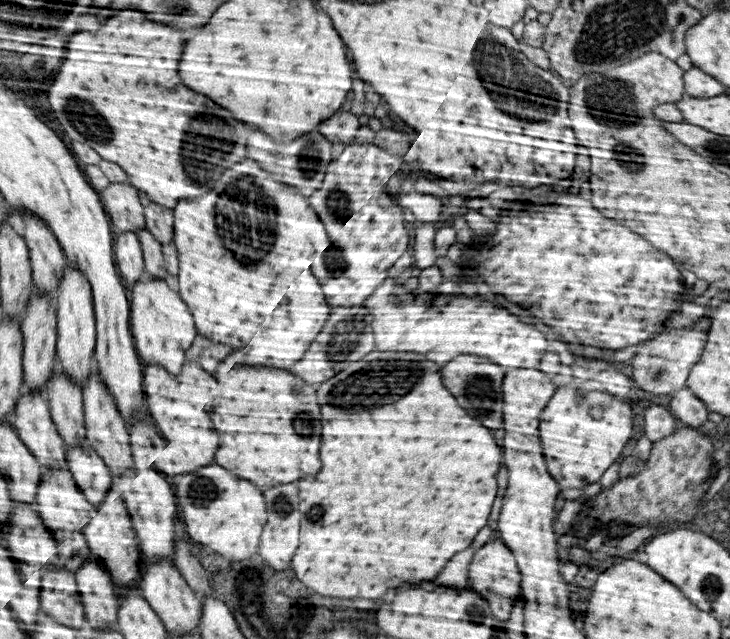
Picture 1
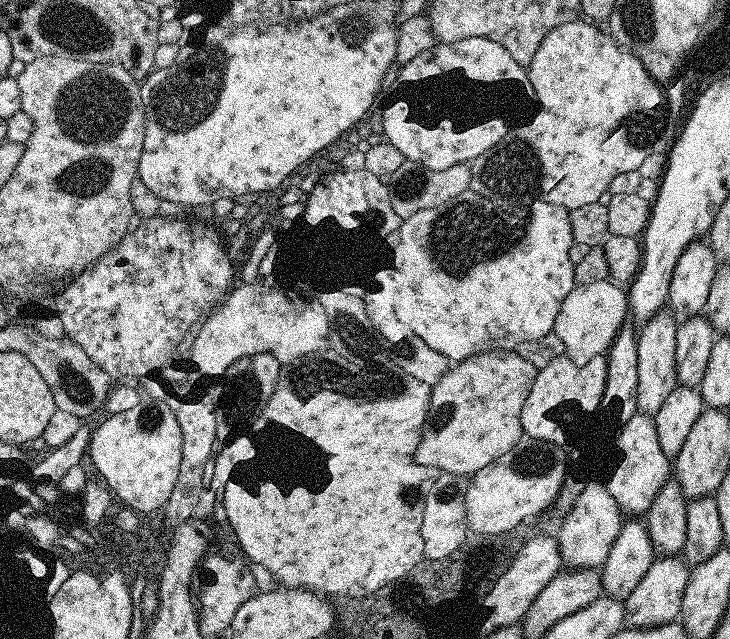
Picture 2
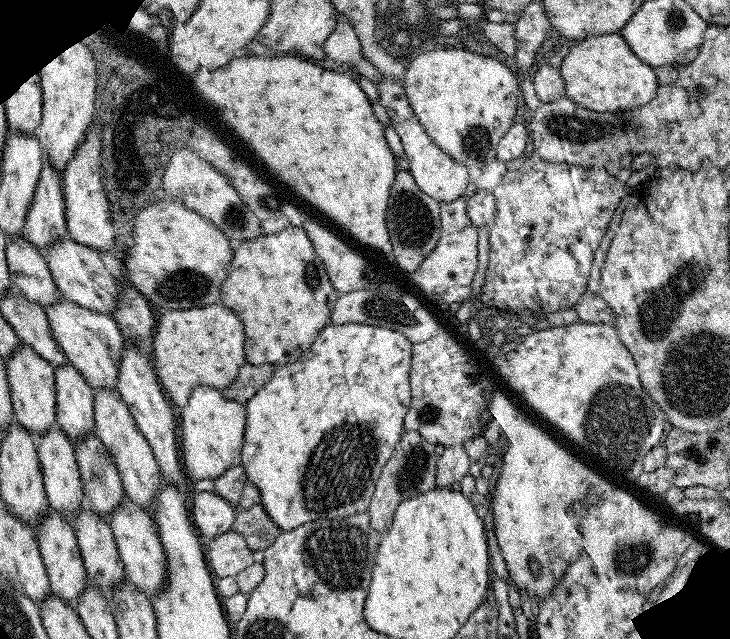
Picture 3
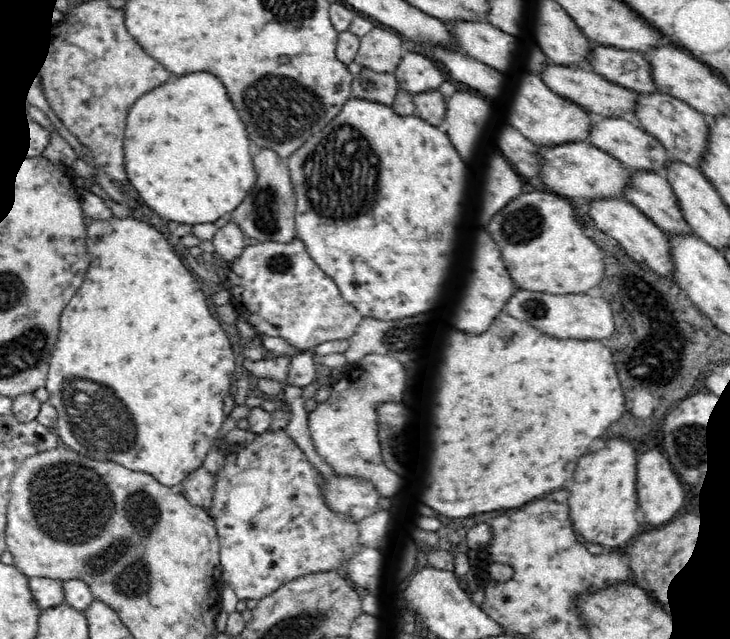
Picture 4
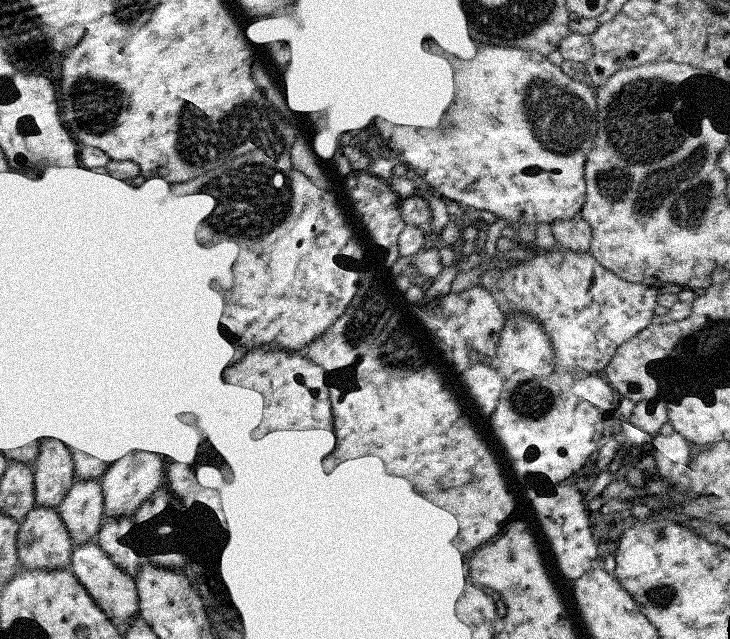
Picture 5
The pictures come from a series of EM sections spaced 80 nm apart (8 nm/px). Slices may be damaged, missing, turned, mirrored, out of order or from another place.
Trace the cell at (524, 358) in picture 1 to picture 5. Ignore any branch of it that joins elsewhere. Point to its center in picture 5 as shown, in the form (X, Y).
(469, 324)

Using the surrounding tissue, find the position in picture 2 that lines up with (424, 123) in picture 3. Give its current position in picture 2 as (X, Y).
(179, 458)

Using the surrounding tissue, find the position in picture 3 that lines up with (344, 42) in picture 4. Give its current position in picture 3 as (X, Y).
(252, 580)

